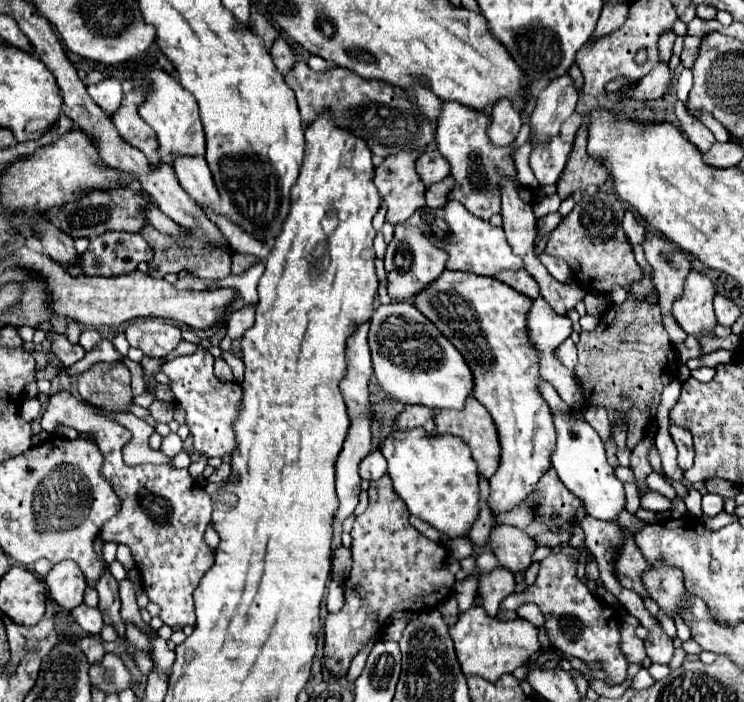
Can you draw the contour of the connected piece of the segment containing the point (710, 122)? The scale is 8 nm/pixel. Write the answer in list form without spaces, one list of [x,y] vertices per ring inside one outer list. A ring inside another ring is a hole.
[[[704,113],[700,121],[702,121],[702,123],[704,123],[712,133],[714,133],[714,137],[716,137],[718,141],[728,141],[728,133],[724,131],[724,127],[722,127],[718,121],[714,121],[708,113]]]

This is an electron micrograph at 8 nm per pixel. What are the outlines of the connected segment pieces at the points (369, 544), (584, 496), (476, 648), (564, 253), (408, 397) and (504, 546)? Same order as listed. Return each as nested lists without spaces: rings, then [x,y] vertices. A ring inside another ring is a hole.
[[[388,475],[370,483],[370,505],[354,521],[352,529],[352,573],[344,583],[346,603],[342,611],[328,615],[324,633],[324,663],[334,677],[348,671],[350,661],[360,647],[374,635],[382,633],[392,611],[424,611],[440,605],[452,591],[456,577],[444,567],[446,549],[422,537],[410,525],[410,513],[404,501],[396,497]]]
[[[554,413],[556,425],[556,449],[552,453],[552,467],[556,469],[560,481],[582,499],[586,513],[602,521],[614,521],[626,507],[626,495],[622,481],[614,475],[614,467],[606,461],[606,449],[598,433],[580,417],[572,413]]]
[[[470,607],[468,611],[464,611],[448,633],[454,641],[462,673],[466,677],[478,675],[488,681],[496,681],[500,675],[512,673],[516,667],[524,665],[532,653],[540,649],[538,629],[530,621],[520,617],[514,621],[500,621],[498,617],[490,617],[482,607]]]
[[[612,193],[584,195],[574,205],[574,209],[560,221],[560,225],[550,233],[546,253],[564,259],[574,273],[574,281],[586,291],[590,289],[598,295],[610,295],[614,285],[630,291],[630,287],[636,281],[642,281],[646,275],[634,261],[632,245],[622,231],[624,211],[626,207]]]
[[[390,303],[380,305],[372,319],[370,319],[370,335],[368,335],[370,351],[372,351],[372,363],[374,363],[374,375],[378,379],[380,389],[394,401],[400,403],[416,403],[426,405],[432,409],[462,409],[466,397],[472,395],[472,373],[462,359],[462,355],[456,351],[456,347],[436,329],[428,317],[424,317],[416,305],[412,303]]]
[[[496,525],[490,531],[488,545],[494,549],[500,565],[504,565],[512,573],[528,571],[532,553],[536,549],[536,541],[522,529],[512,525]]]

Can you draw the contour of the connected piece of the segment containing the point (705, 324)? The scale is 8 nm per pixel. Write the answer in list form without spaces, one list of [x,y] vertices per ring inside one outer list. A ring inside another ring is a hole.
[[[690,271],[684,283],[684,295],[674,303],[672,315],[676,323],[692,337],[716,337],[712,329],[718,325],[712,309],[714,285],[706,275]]]

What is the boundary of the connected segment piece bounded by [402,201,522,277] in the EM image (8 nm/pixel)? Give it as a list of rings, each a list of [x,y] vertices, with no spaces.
[[[448,201],[440,209],[418,209],[408,221],[402,225],[416,225],[432,245],[444,249],[448,253],[448,269],[450,271],[468,271],[474,275],[488,275],[494,277],[500,269],[520,269],[522,259],[512,253],[510,245],[506,243],[504,229],[494,227],[480,217],[472,217],[460,201]]]

